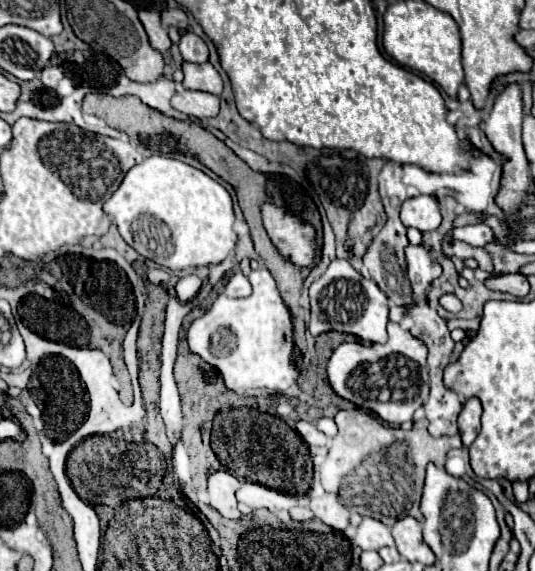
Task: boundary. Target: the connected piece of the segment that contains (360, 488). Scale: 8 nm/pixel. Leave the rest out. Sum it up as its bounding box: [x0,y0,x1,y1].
[317,408,453,526]

